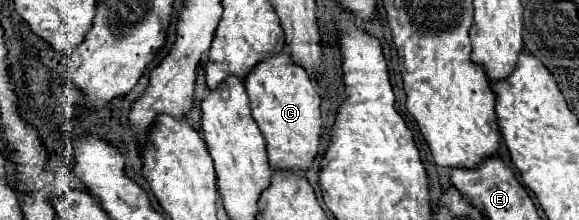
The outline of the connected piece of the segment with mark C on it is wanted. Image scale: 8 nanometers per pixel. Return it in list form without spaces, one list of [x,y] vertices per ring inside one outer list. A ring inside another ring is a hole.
[[[274,54],[266,62],[260,62],[244,80],[250,98],[252,118],[256,120],[274,170],[306,172],[320,152],[322,138],[322,114],[320,96],[316,94],[310,76],[304,68],[296,66],[288,54]]]

